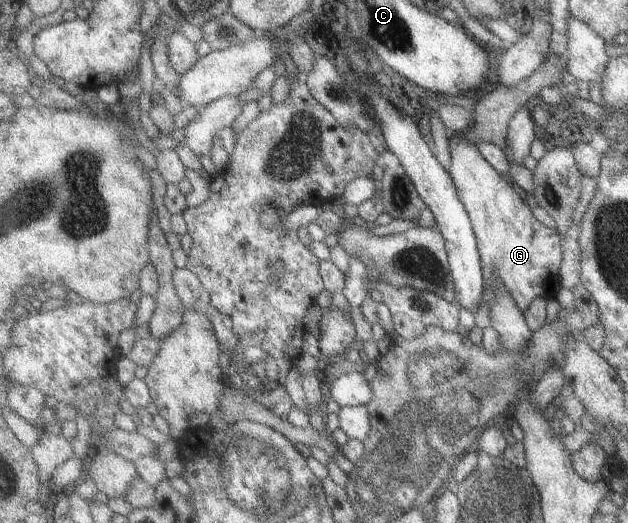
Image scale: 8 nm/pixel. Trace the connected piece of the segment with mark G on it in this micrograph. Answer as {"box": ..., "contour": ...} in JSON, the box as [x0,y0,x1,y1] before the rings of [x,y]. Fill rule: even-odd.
{"box":[449,134,563,312],"contour":[[[454,134],[449,140],[449,147],[451,153],[449,172],[475,227],[486,283],[491,283],[496,278],[502,280],[523,312],[537,297],[555,299],[556,293],[562,286],[559,274],[560,266],[563,263],[562,235],[555,229],[546,227],[544,223],[534,217],[530,205],[512,187],[512,180],[492,167],[492,164],[479,150],[478,143],[475,144],[460,134]]]}

